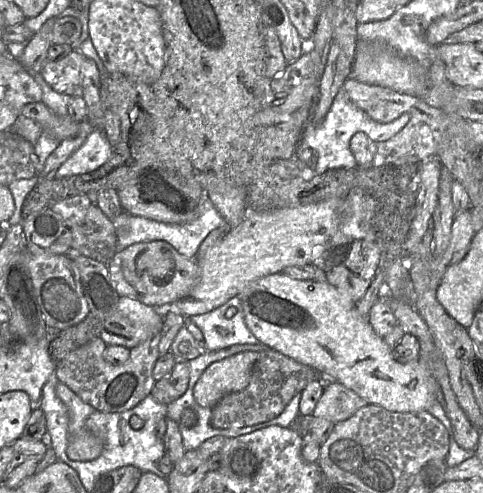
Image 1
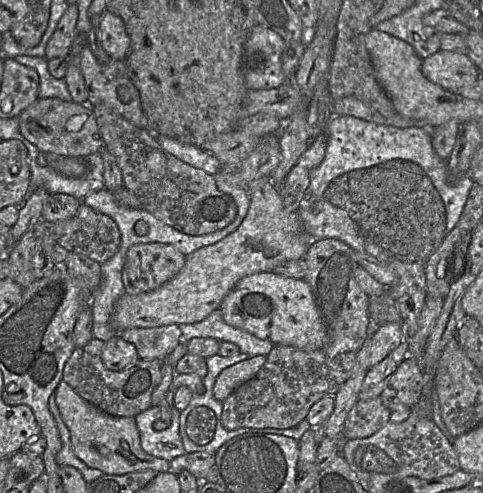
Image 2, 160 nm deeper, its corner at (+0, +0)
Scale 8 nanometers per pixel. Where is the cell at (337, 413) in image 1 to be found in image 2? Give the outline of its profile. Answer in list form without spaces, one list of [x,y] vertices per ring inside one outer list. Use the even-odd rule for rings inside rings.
[[[380,398],[358,400],[347,415],[341,437],[345,439],[368,438],[390,421],[390,410]]]

